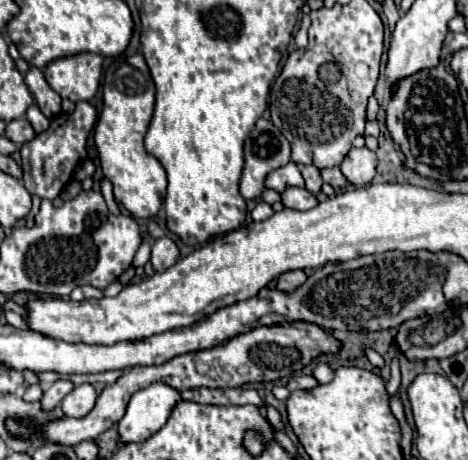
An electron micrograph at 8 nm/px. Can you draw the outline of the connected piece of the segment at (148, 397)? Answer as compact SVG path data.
M153 382L151 386L135 392L125 416L117 424L119 440L129 444L151 438L165 426L177 402L181 402L179 392L163 382Z

